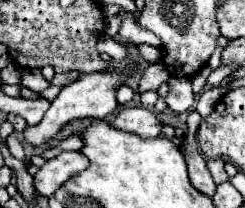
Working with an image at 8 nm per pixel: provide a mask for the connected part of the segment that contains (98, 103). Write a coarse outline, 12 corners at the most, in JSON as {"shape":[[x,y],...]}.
{"shape":[[87,73],[65,85],[41,123],[23,137],[33,147],[75,119],[103,121],[117,109],[125,75]]}

